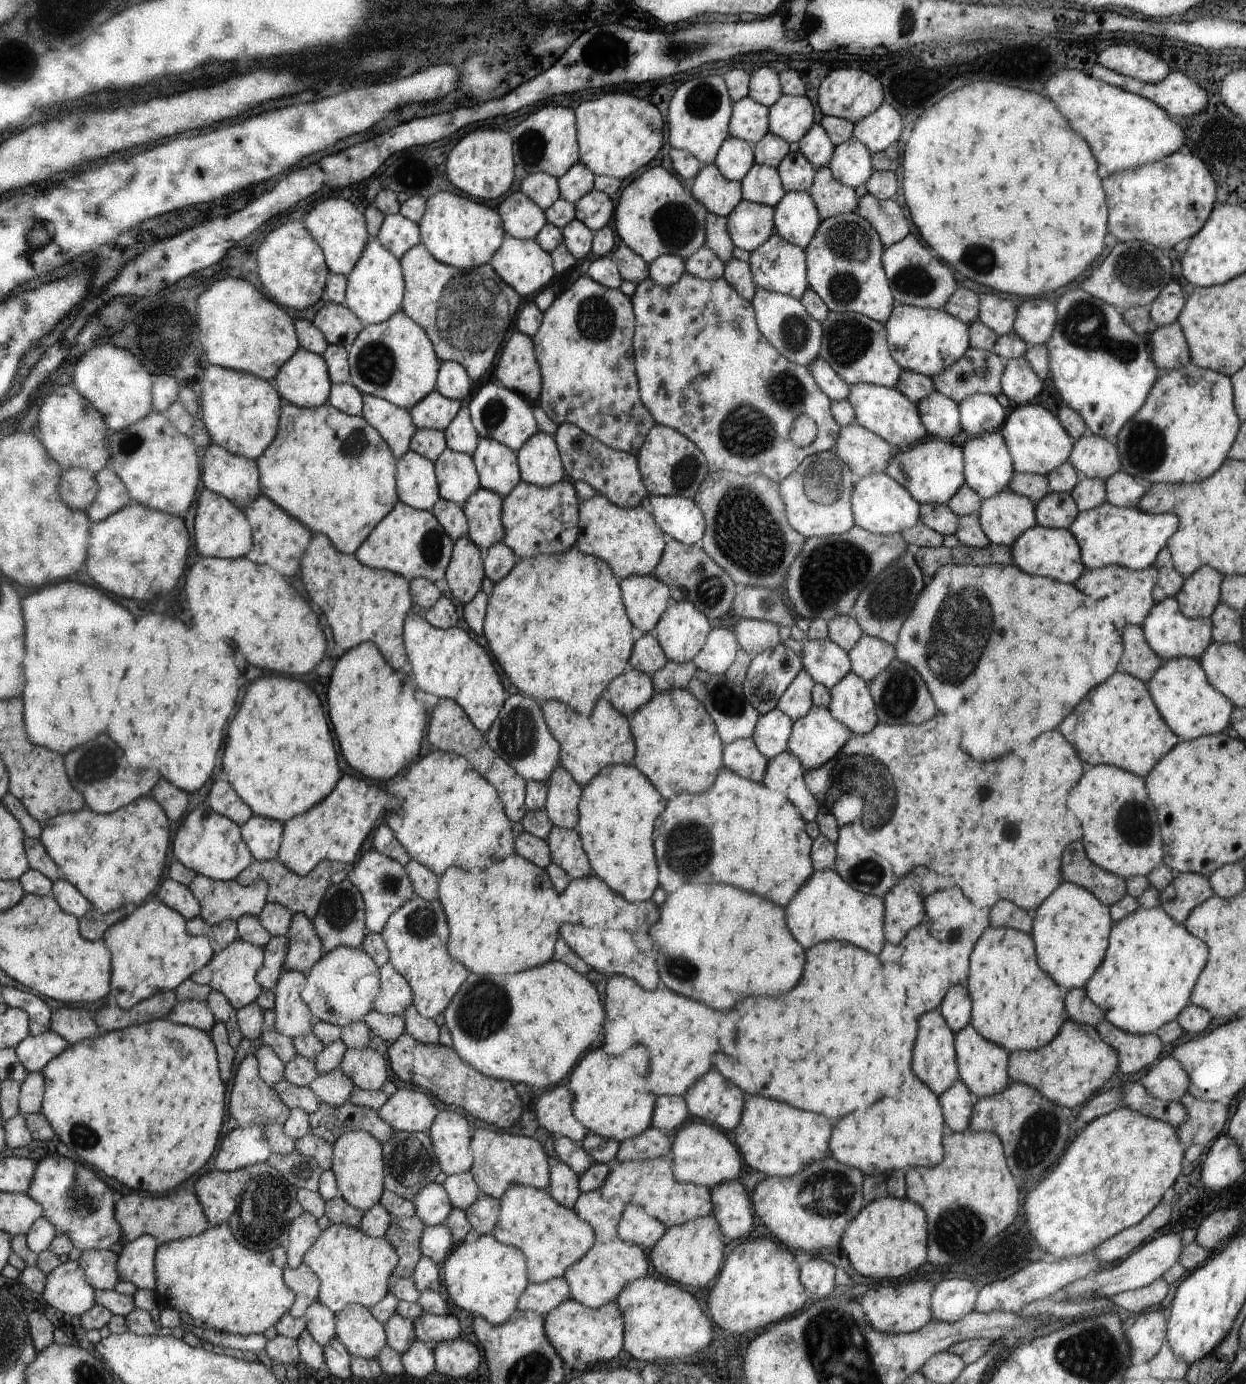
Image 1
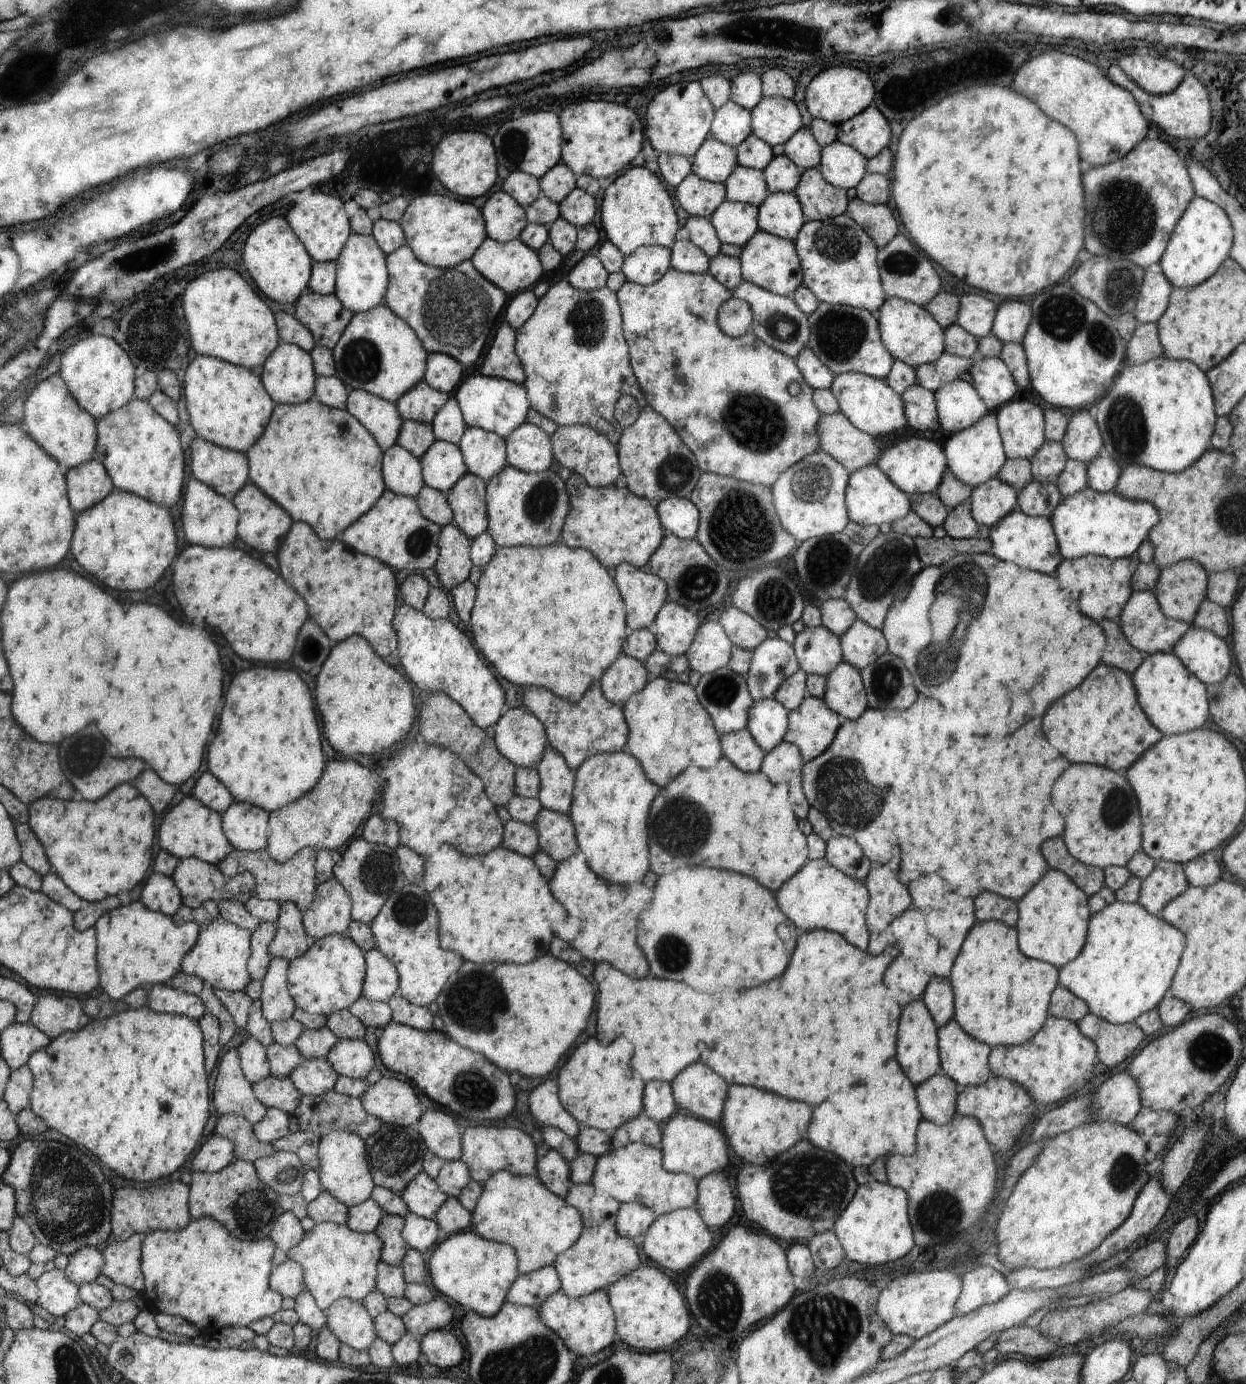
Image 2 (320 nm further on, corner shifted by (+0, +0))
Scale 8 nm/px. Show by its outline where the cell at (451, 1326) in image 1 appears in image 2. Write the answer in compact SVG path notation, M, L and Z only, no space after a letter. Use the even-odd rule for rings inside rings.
M435 1298L428 1304L413 1306L401 1318L405 1322L407 1333L420 1340L430 1330L449 1328L453 1316L452 1308L448 1302L442 1298Z

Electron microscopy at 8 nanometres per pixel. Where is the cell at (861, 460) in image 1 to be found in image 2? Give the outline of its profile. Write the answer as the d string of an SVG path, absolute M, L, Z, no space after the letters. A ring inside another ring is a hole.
M840 412L823 416L821 424L818 425L818 434L820 434L821 445L820 449L826 454L837 459L842 464L842 467L850 474L856 470L865 468L870 464L876 465L880 458L880 448L876 446L874 438L868 436L865 431L860 431L845 415Z

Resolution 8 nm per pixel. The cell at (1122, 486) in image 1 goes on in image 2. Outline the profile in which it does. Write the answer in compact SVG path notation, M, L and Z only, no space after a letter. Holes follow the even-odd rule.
M1100 454L1087 464L1087 486L1101 493L1113 491L1121 469L1115 460Z

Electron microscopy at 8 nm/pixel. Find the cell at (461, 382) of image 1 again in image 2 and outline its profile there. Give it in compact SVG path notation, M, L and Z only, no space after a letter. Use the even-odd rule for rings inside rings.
M430 353L424 381L433 390L444 391L451 396L462 382L464 366L450 355Z

